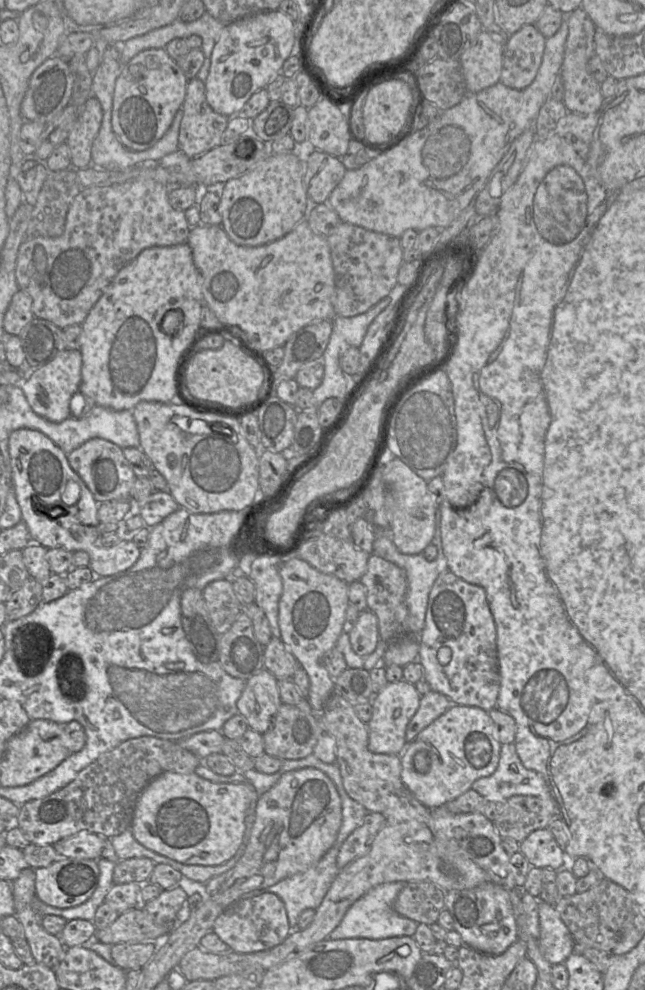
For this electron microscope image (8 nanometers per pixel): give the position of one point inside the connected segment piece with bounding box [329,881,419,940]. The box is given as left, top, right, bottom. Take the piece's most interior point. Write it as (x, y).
(372, 916)

